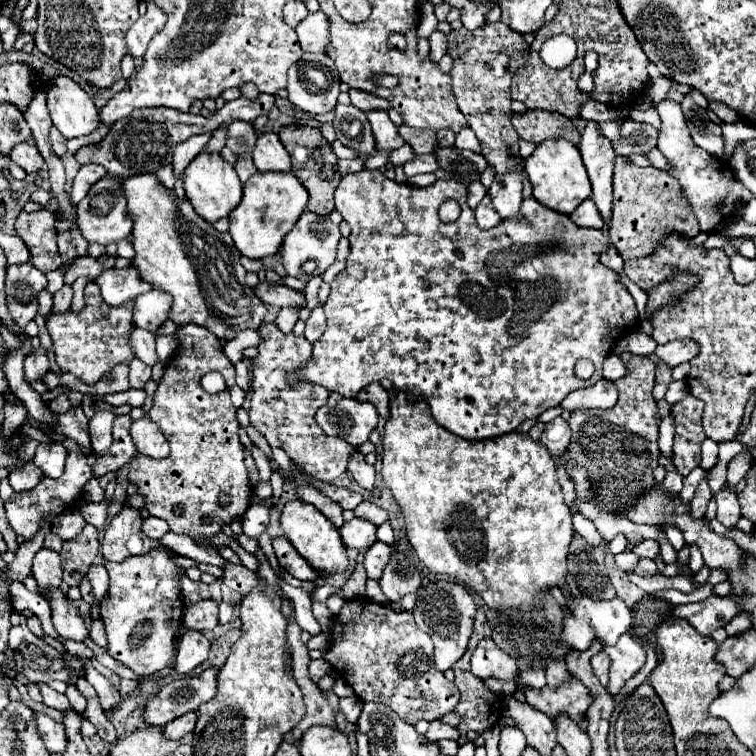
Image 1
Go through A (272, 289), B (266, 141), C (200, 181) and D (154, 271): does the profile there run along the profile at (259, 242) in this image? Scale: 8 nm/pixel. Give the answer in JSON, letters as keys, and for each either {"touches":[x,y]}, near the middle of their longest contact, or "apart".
{"A":"apart","B":{"touches":[274,171]},"C":{"touches":[239,202]},"D":{"touches":[234,244]}}

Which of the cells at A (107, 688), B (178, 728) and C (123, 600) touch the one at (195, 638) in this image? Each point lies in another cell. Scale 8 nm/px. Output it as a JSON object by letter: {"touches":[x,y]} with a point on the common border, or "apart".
{"A":"apart","B":"apart","C":{"touches":[175,659]}}

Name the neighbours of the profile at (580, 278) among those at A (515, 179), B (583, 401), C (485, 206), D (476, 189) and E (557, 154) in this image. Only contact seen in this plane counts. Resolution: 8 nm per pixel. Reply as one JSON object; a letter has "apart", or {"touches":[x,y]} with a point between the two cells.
{"A":{"touches":[519,213]},"B":{"touches":[579,388]},"C":{"touches":[483,228]},"D":{"touches":[466,200]},"E":{"touches":[548,206]}}

